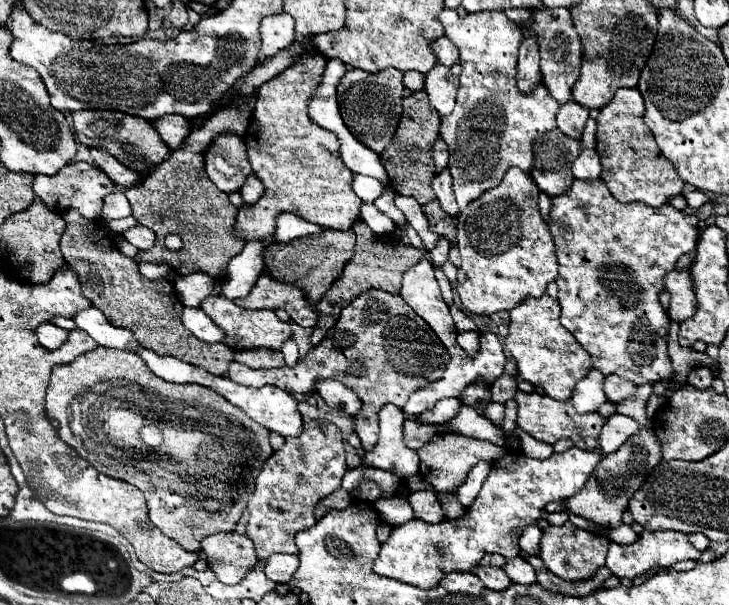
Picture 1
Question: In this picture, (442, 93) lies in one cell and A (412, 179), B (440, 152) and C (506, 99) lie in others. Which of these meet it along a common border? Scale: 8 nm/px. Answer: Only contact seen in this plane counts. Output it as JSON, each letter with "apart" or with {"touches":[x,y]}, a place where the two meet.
{"A":{"touches":[430,103]},"B":"apart","C":{"touches":[455,99]}}

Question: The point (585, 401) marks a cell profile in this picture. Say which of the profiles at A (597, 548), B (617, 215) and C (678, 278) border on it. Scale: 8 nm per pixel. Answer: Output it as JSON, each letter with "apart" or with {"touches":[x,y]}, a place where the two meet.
{"A":"apart","B":{"touches":[599,371]},"C":"apart"}

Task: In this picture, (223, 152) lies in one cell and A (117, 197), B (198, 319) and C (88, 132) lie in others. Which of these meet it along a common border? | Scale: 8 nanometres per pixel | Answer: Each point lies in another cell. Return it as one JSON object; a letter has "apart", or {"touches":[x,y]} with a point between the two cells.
{"A":"apart","B":"apart","C":"apart"}

